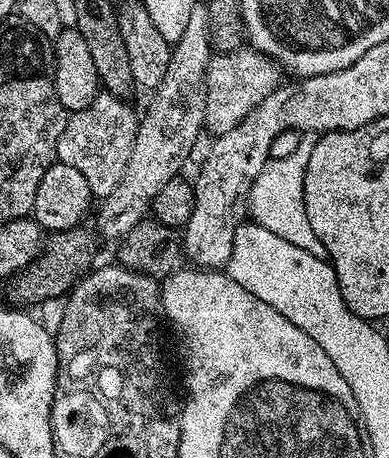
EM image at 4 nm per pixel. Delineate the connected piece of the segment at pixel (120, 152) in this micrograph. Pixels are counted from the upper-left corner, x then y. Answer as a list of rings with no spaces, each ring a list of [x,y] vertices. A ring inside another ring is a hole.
[[[102,91],[91,106],[72,113],[65,121],[63,134],[59,134],[57,160],[75,166],[75,170],[87,178],[87,186],[91,186],[94,198],[103,198],[119,186],[123,170],[127,170],[127,162],[131,159],[139,116],[127,104],[122,97]]]

